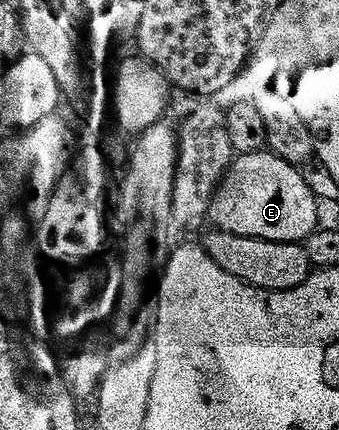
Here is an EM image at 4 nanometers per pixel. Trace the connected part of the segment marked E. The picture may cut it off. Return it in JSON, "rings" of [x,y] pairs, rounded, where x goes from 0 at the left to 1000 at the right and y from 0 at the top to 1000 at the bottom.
{"rings":[[[788,351],[773,356],[714,356],[687,372],[673,405],[649,419],[637,451],[625,465],[619,514],[646,540],[687,542],[726,556],[785,556],[820,565],[870,560],[891,565],[903,553],[947,530],[947,470],[935,467],[926,444],[903,426],[894,400],[876,386],[844,379],[844,370],[820,370],[820,360]]]}

